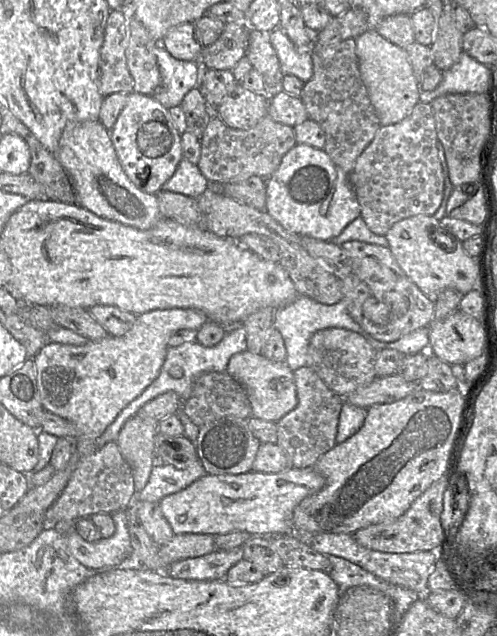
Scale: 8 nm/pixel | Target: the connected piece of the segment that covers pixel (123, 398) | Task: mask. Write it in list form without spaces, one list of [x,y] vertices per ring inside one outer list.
[[[194,308],[153,310],[137,315],[131,329],[120,337],[109,335],[99,341],[88,341],[82,346],[46,342],[33,359],[44,410],[75,425],[77,437],[74,444],[77,440],[96,441],[118,414],[158,377],[167,349],[170,347],[168,345],[170,336],[182,329],[197,331],[208,321],[209,318],[204,312]]]

